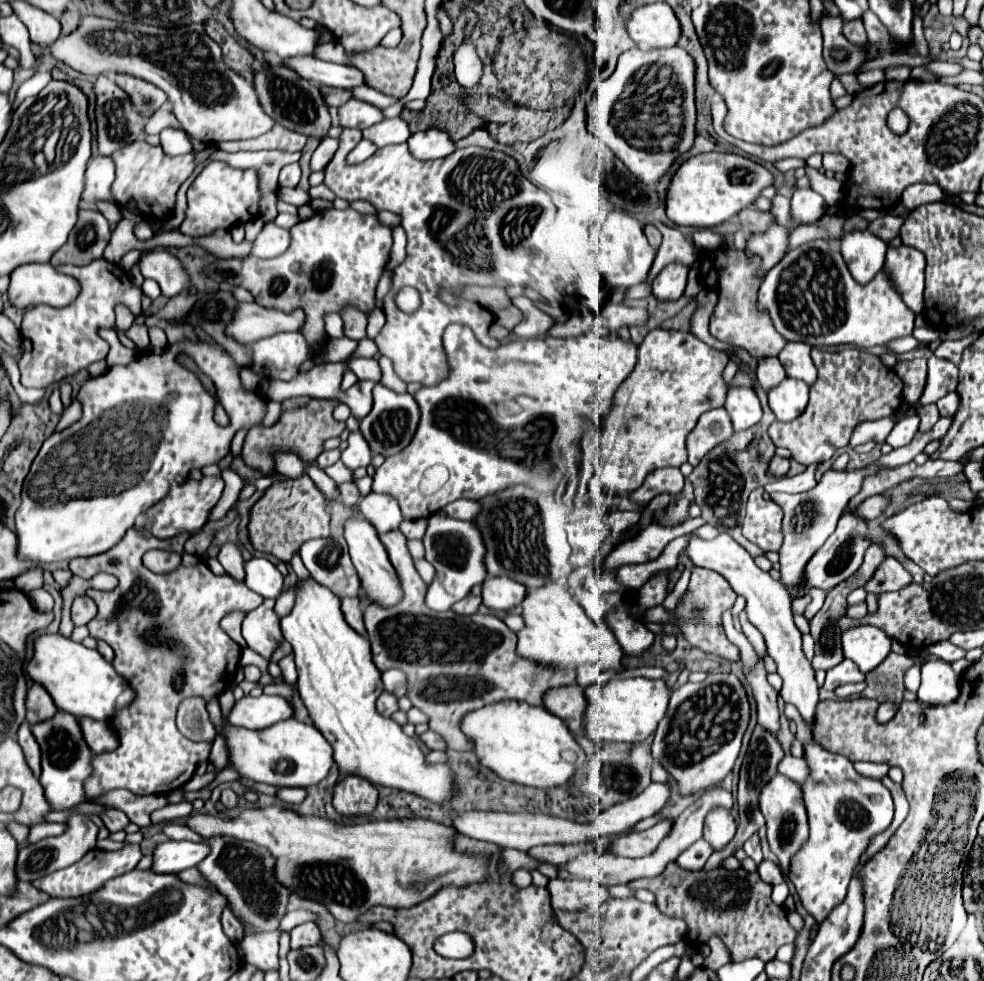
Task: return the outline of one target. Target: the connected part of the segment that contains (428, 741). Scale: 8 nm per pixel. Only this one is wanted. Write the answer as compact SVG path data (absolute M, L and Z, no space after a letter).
M426 731L426 733L422 733L420 739L424 741L424 745L426 745L428 749L438 749L438 751L444 751L444 749L446 749L444 741L442 741L434 731Z

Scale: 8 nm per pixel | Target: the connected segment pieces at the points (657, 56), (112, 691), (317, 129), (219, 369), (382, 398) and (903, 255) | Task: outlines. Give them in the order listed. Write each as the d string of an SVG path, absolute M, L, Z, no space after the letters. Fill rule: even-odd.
M680 47L668 49L628 49L618 57L614 73L604 79L592 101L586 107L588 131L602 141L638 179L646 185L654 185L674 163L674 159L688 151L694 143L696 105L694 105L694 59Z
M44 633L34 639L34 657L26 667L28 677L34 683L46 687L60 711L68 711L76 717L92 717L108 721L116 711L128 707L134 699L132 687L114 671L114 667L96 651L82 643L76 643L60 633Z
M272 65L268 67L268 71L258 71L256 79L254 79L254 89L260 97L260 105L262 109L276 119L276 123L298 131L306 137L316 137L316 139L324 139L328 135L330 129L330 113L328 107L340 107L344 105L344 101L350 99L350 93L344 89L336 89L336 87L316 87L308 81L304 81L296 71L284 67L284 65ZM322 91L322 95L320 95ZM328 105L328 107L326 107Z
M188 339L168 345L162 355L148 351L138 353L132 363L114 365L104 375L88 379L80 387L76 401L82 403L82 417L68 429L54 433L44 441L24 481L22 505L16 511L16 535L20 557L28 557L30 561L70 561L72 557L92 557L112 549L124 533L134 527L136 515L156 505L172 485L184 483L192 469L220 463L228 455L238 429L248 431L262 423L268 403L260 387L252 391L244 389L238 367L222 345L208 341L194 343ZM180 351L190 355L200 373L212 379L216 397L208 393L196 373L176 363L176 355ZM216 401L230 417L228 427L220 427L214 421Z
M378 383L374 387L374 407L362 419L360 431L362 431L364 439L368 441L372 453L390 457L390 455L402 451L412 441L416 427L418 427L418 419L420 419L420 409L418 409L418 403L414 401L412 395L408 395L408 393L400 395L388 387L384 387L382 383Z
M900 245L898 249L890 247L886 253L884 269L894 277L904 303L914 313L922 313L924 309L924 267L926 259L918 249Z

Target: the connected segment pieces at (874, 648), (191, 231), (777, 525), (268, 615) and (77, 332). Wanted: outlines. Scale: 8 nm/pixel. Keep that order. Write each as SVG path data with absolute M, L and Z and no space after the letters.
M856 625L842 631L844 657L852 659L862 673L878 667L890 653L890 637L872 625Z
M210 161L200 175L192 181L186 191L188 207L182 225L178 227L180 233L188 237L204 237L218 229L228 229L236 223L248 223L258 217L260 207L260 185L258 175L254 169L236 169L222 161Z
M762 487L750 493L742 535L764 553L778 551L782 545L782 509L774 501L764 499Z
M264 599L264 603L250 611L242 623L242 637L246 645L270 661L276 645L284 641L280 631L280 617L274 613L274 599Z
M96 259L88 265L60 265L56 271L76 277L80 281L80 295L66 307L32 307L28 309L28 333L30 333L30 367L22 371L24 387L44 389L90 363L100 361L108 353L108 343L96 335L98 327L114 327L114 305L124 303L134 315L140 315L142 289L134 287L124 271L106 259Z

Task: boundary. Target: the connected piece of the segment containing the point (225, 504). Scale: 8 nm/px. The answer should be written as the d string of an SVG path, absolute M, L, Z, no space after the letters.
M224 469L224 471L222 471L222 479L224 479L224 493L222 493L218 505L212 509L208 521L220 521L220 519L224 519L226 513L228 513L228 511L234 507L234 503L238 501L240 489L244 487L244 485L242 485L242 479L240 479L234 471L230 471L230 469Z

